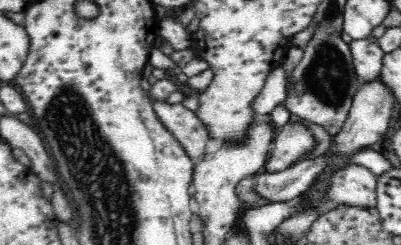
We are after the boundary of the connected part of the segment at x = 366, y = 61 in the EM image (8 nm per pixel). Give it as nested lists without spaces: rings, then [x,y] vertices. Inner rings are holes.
[[[357,39],[350,43],[352,61],[361,84],[369,84],[380,77],[382,71],[383,50],[378,42]]]

